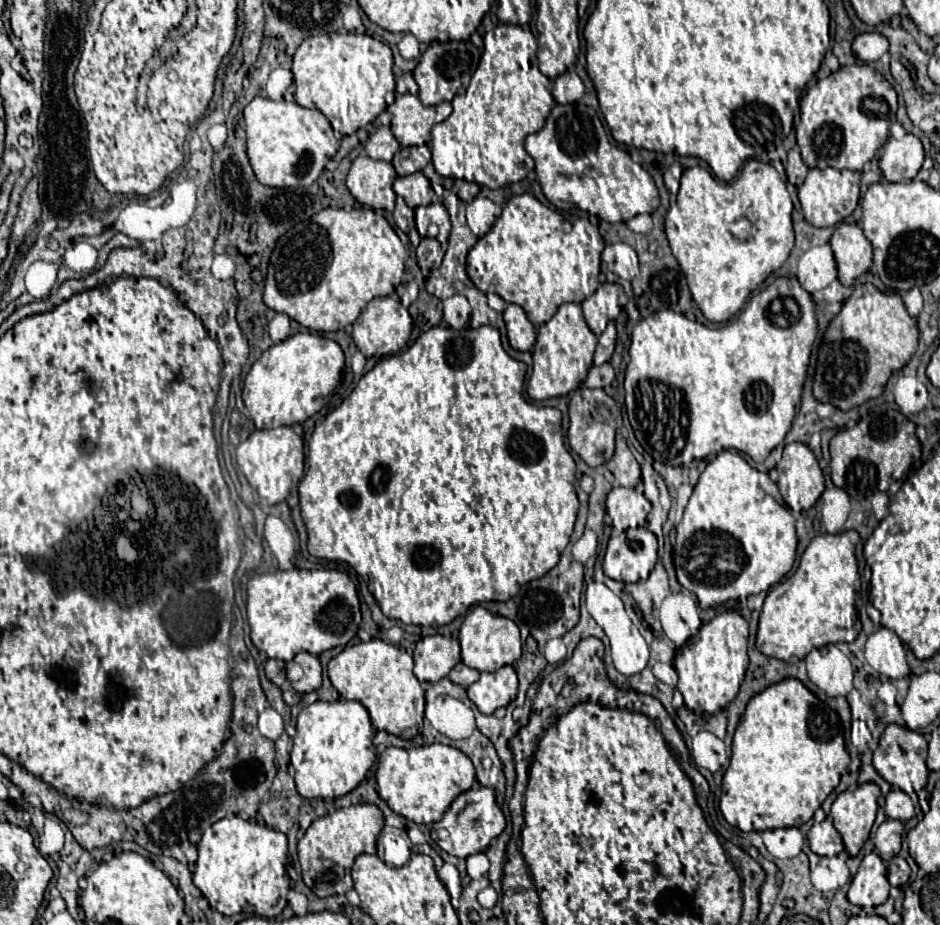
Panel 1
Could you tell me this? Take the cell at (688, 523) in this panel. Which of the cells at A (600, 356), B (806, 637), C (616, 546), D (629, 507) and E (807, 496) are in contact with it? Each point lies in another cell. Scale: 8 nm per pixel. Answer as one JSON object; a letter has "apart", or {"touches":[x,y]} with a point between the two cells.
{"A":"apart","B":{"touches":[776,583]},"C":"apart","D":"apart","E":{"touches":[785,501]}}

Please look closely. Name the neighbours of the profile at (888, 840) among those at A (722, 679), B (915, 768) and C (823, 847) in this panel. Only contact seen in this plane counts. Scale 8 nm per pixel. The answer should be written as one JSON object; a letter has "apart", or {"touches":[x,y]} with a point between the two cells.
{"A":"apart","B":"apart","C":"apart"}

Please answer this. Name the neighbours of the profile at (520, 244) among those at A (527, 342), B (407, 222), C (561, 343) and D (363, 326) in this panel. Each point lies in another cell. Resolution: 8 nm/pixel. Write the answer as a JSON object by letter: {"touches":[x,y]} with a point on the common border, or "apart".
{"A":{"touches":[524,312]},"B":"apart","C":{"touches":[557,310]},"D":"apart"}

